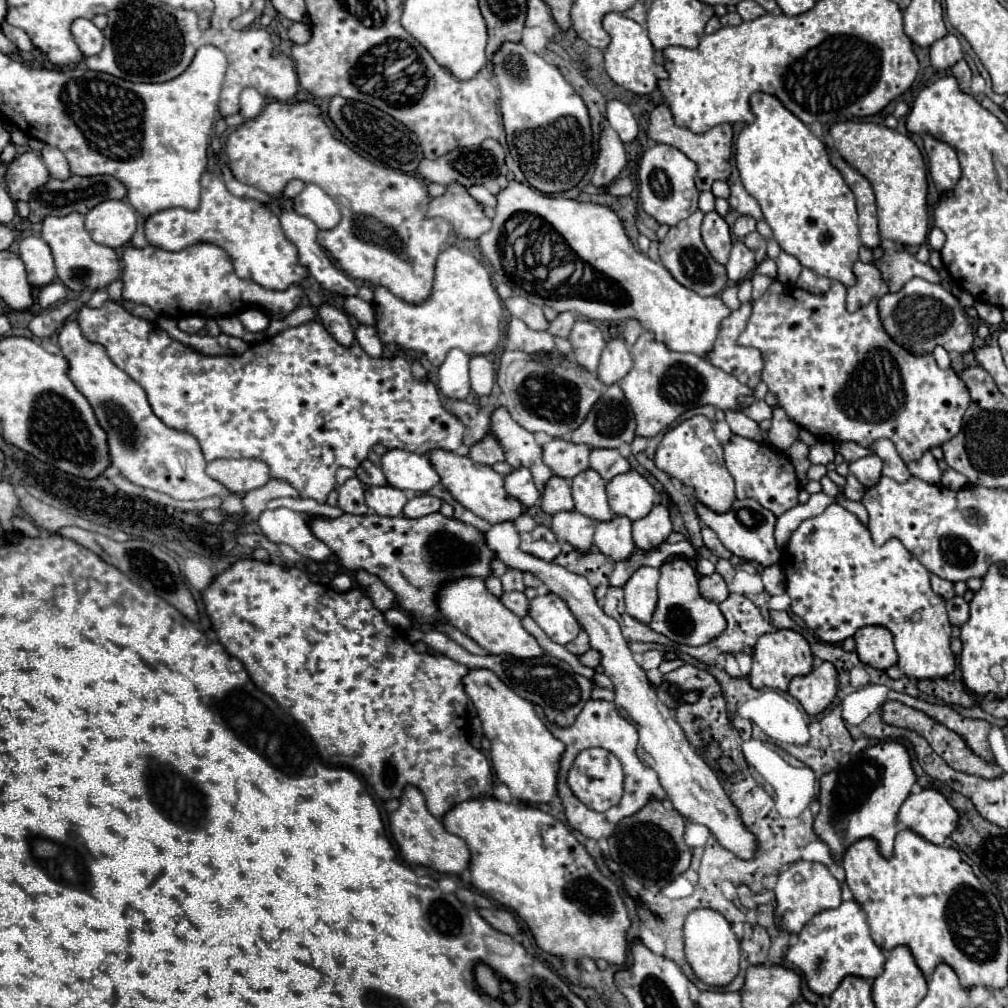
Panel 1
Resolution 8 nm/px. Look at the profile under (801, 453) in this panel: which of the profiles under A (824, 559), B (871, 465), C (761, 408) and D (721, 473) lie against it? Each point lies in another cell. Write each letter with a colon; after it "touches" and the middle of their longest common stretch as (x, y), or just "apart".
A: apart
B: apart
C: apart
D: apart

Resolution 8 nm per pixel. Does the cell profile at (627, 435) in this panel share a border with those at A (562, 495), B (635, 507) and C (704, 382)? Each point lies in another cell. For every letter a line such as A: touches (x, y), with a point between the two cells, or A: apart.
A: apart
B: apart
C: touches (629, 406)

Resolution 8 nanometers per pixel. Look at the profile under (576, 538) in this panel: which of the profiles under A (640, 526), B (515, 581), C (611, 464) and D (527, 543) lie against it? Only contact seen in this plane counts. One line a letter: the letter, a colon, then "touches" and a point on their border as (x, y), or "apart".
A: apart
B: apart
C: apart
D: touches (554, 533)

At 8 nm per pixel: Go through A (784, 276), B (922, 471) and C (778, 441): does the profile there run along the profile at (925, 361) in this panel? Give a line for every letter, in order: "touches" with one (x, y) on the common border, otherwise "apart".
A: touches (784, 282)
B: touches (918, 456)
C: touches (783, 408)

